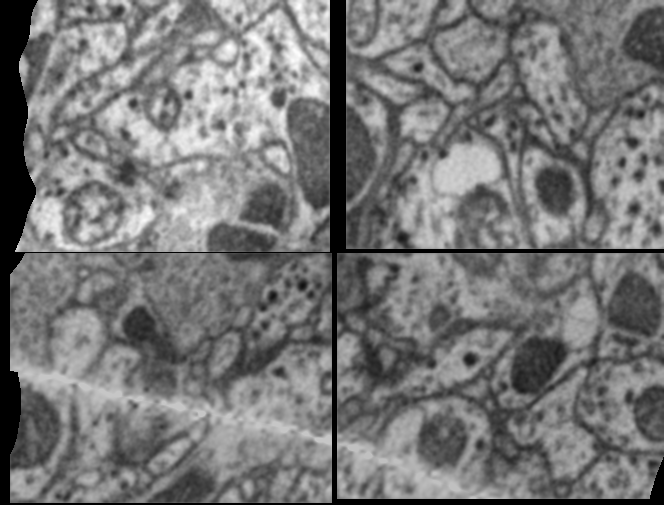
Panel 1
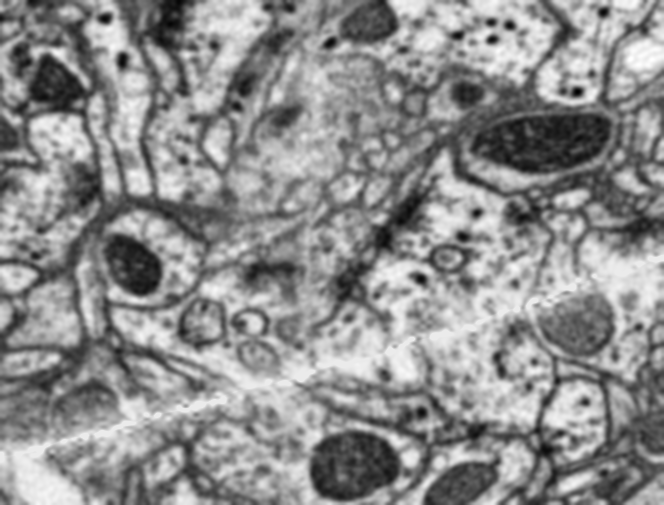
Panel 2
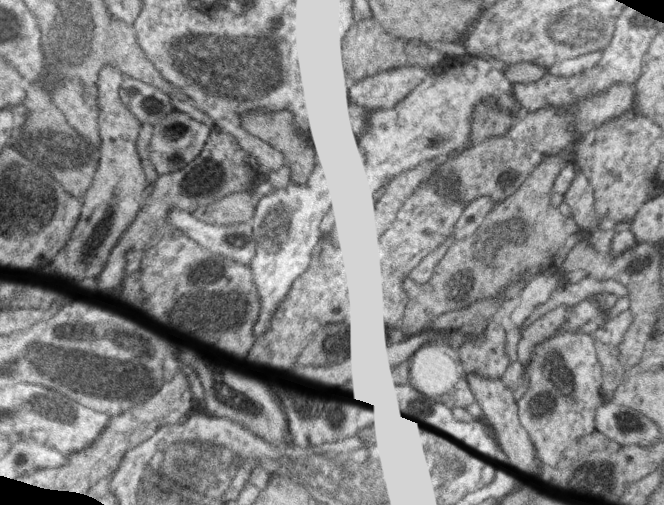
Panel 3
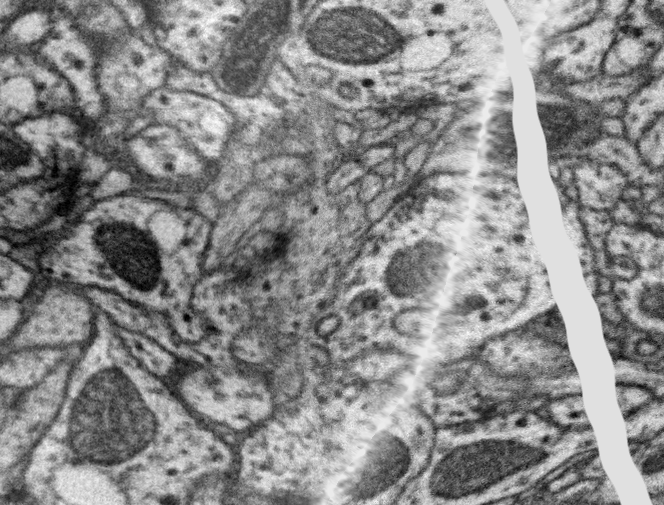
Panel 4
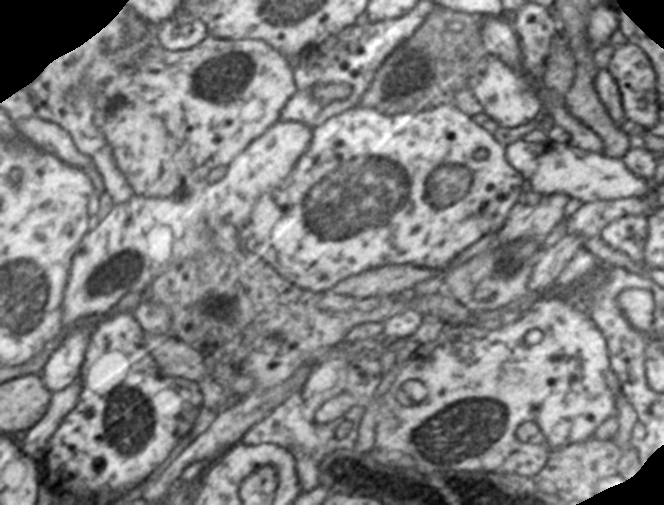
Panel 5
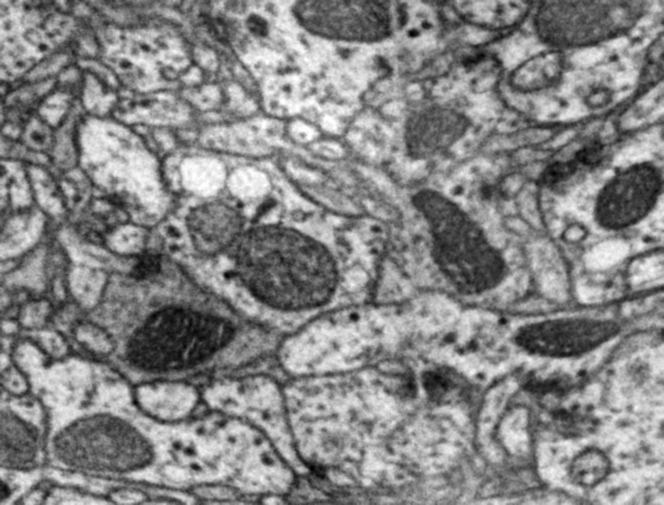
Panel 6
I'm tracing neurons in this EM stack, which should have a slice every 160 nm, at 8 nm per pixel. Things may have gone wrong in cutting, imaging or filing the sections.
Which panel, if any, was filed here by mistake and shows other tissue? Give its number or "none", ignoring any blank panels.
3

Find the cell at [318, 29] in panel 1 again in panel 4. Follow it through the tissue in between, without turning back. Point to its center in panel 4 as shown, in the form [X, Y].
[55, 138]

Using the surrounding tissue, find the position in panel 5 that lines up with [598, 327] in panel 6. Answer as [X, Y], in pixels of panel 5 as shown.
[70, 317]

